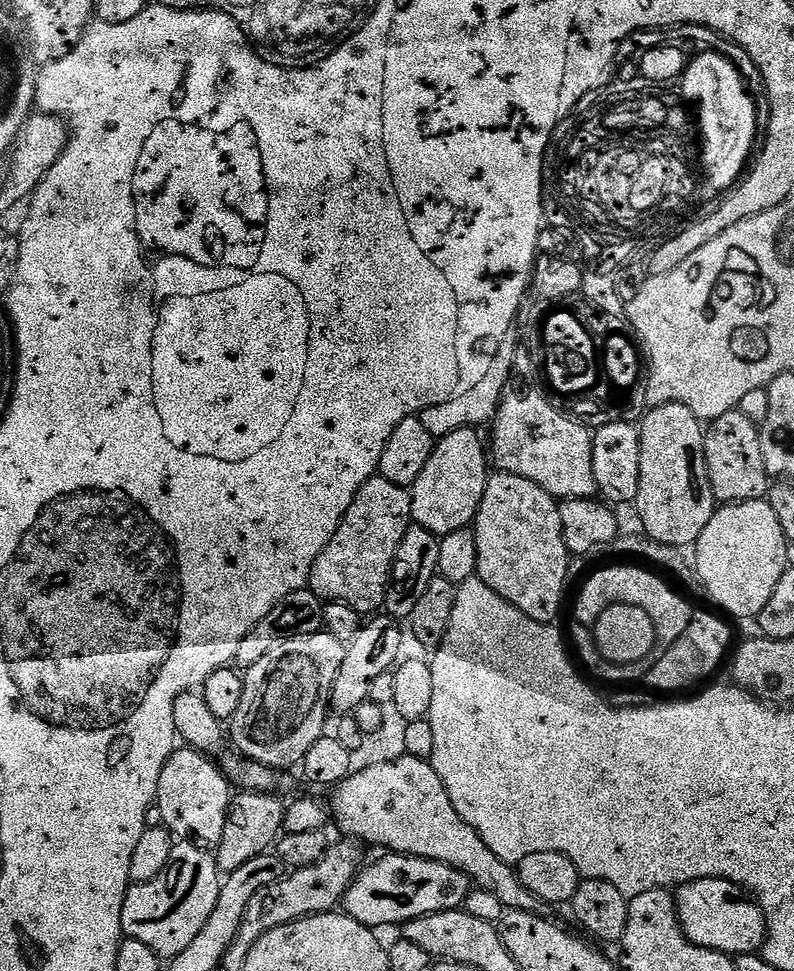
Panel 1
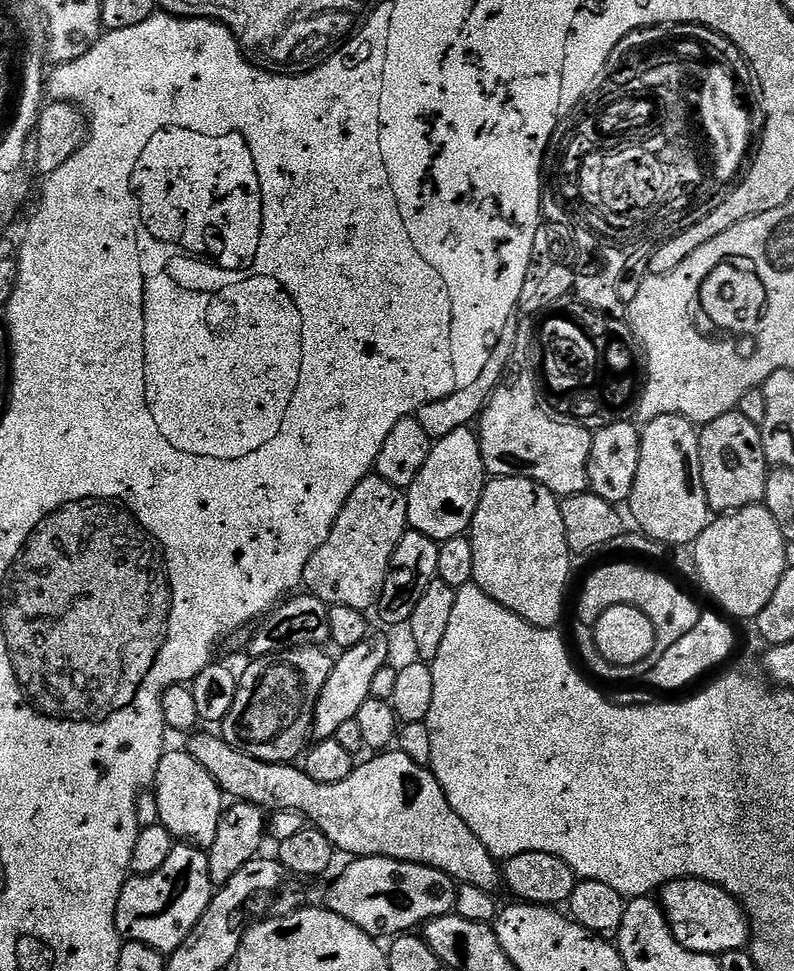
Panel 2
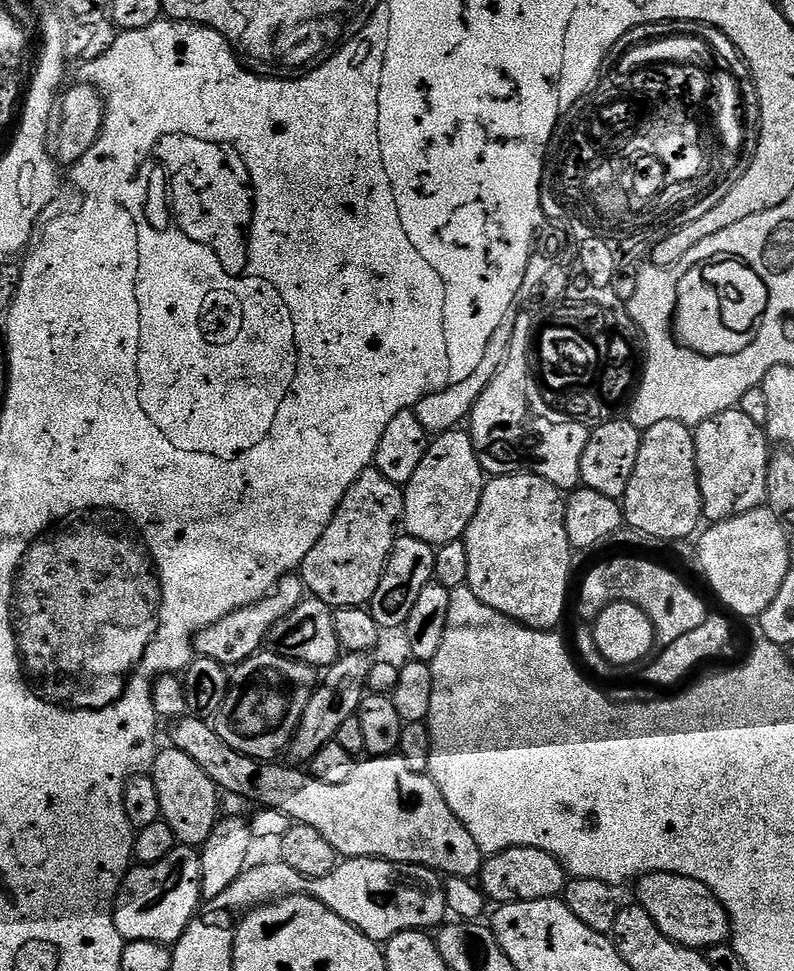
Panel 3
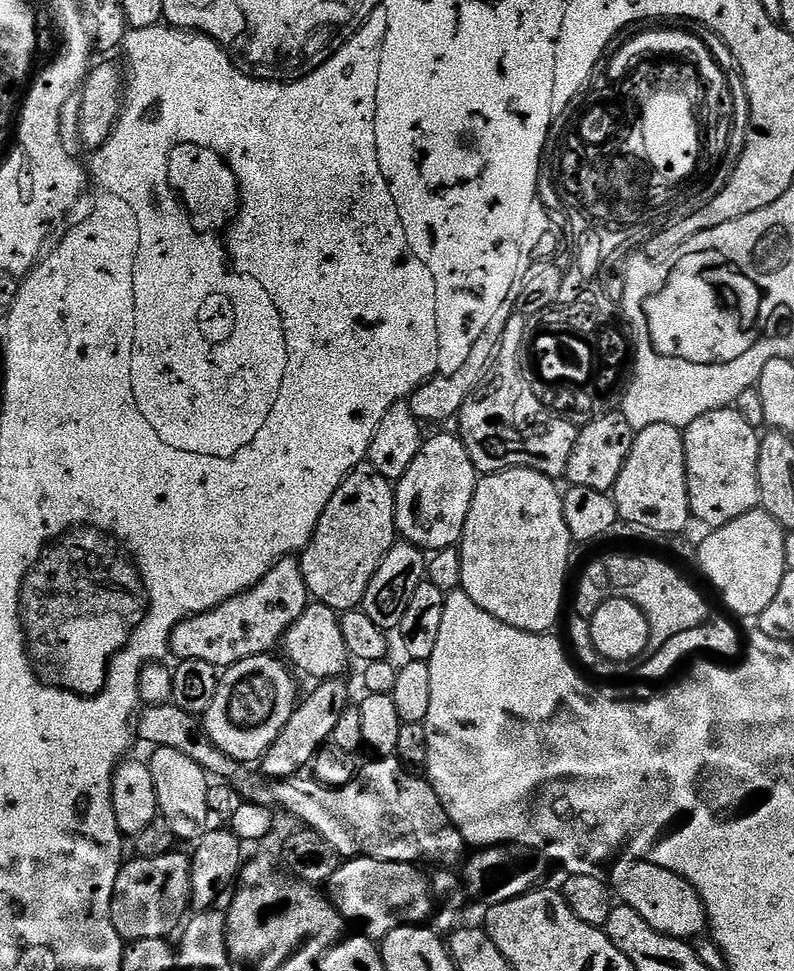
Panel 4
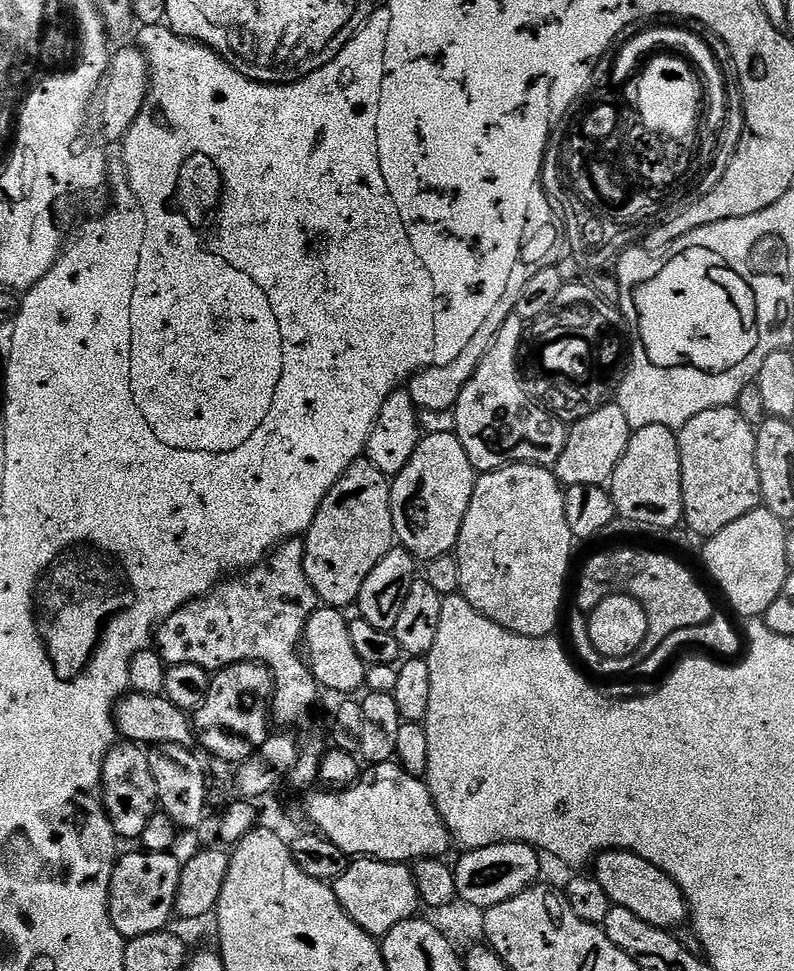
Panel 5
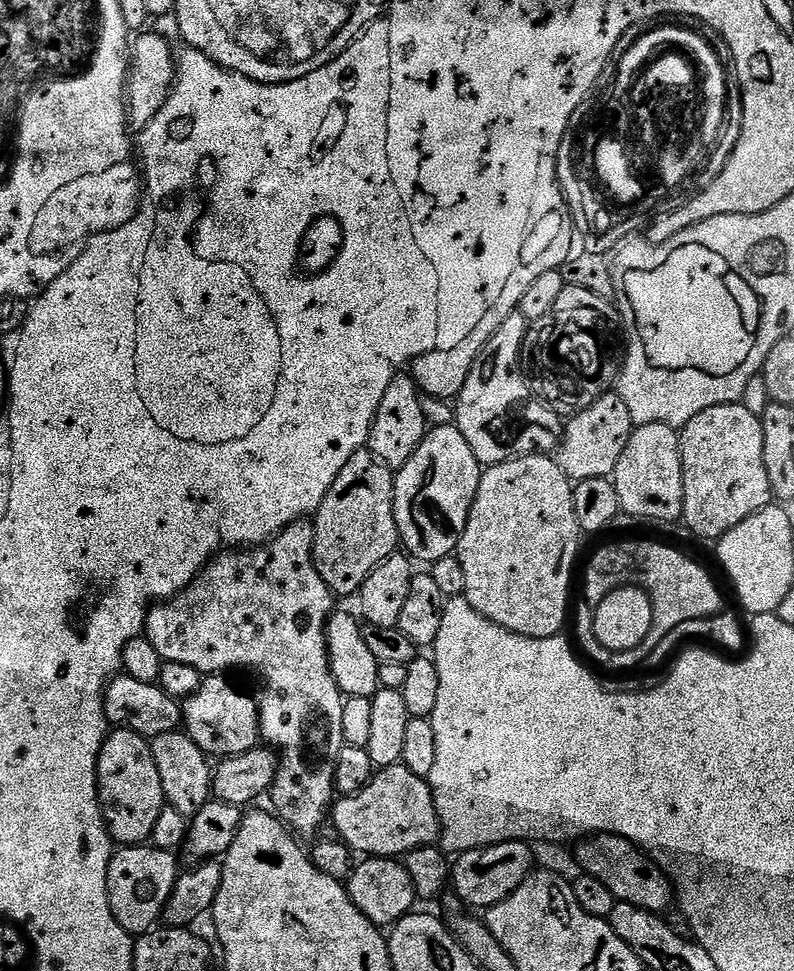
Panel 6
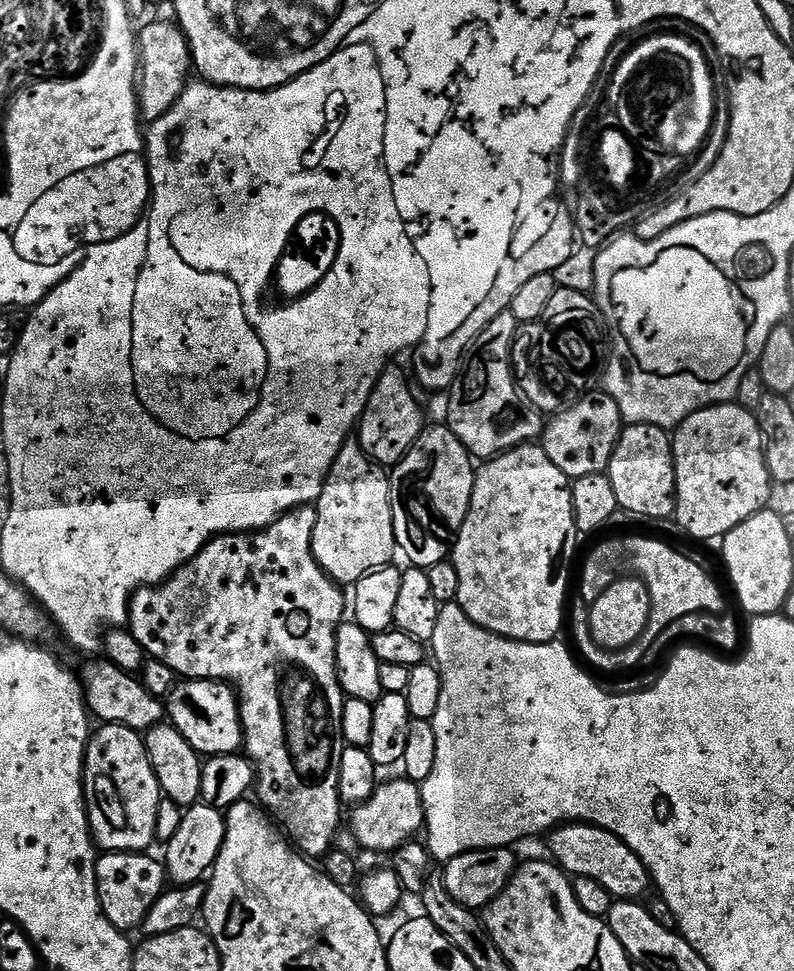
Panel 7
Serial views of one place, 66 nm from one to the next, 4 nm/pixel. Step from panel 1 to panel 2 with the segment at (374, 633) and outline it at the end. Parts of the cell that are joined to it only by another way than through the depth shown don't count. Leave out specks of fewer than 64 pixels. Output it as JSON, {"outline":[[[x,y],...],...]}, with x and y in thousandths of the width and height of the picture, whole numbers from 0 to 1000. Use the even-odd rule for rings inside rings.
{"outline":[[[465,653],[451,665],[432,668],[422,677],[416,698],[411,698],[411,706],[406,706],[406,715],[398,724],[398,730],[393,732],[393,752],[390,755],[394,763],[417,762],[423,753],[435,744],[448,739],[451,731],[456,731],[456,723],[466,720],[469,712],[467,703],[471,702],[476,690],[481,690],[489,683],[489,659],[484,655]]]}

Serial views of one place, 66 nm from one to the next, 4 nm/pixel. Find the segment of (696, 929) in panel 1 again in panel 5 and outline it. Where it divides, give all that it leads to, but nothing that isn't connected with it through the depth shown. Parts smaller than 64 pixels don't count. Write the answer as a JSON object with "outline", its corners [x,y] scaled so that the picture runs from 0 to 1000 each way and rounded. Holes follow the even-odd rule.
{"outline":[[[762,875],[748,886],[749,906],[771,927],[777,936],[787,935],[796,943],[802,943],[821,956],[851,956],[868,946],[866,930],[861,927],[859,917],[850,908],[807,882],[796,877]]]}

